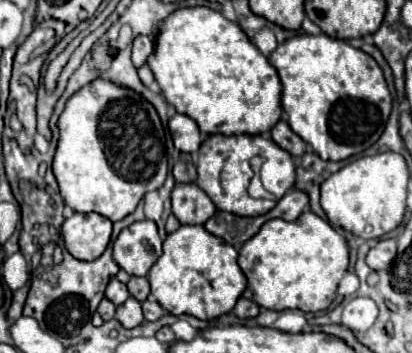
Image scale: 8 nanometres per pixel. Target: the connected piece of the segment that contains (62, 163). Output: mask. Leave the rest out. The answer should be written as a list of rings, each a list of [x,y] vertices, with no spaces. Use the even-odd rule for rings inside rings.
[[[94,79],[78,89],[68,101],[58,119],[58,145],[52,161],[52,173],[58,181],[60,195],[66,205],[78,213],[100,213],[106,219],[120,221],[130,215],[140,199],[154,189],[160,189],[166,181],[166,137],[156,109],[136,91],[116,85],[108,79]]]

